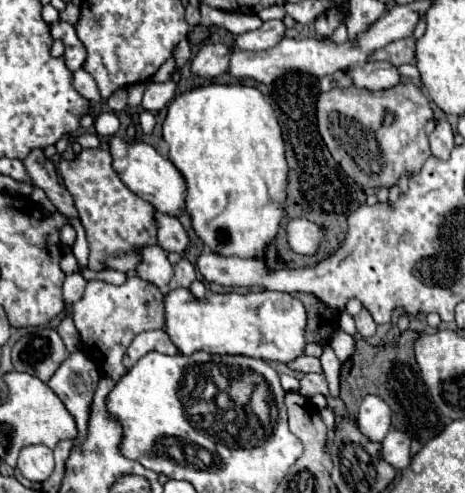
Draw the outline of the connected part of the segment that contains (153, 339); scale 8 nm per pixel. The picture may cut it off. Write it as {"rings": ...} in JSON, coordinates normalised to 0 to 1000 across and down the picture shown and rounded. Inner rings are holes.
{"rings":[[[340,667],[340,671],[314,671],[314,675],[301,675],[288,684],[288,692],[280,696],[280,704],[271,708],[271,720],[267,720],[267,744],[280,748],[288,744],[288,736],[310,724],[314,716],[323,712],[340,712],[340,716],[353,716],[353,720],[387,720],[383,704],[374,704],[374,696],[366,696],[366,684],[357,680],[353,667]]]}

